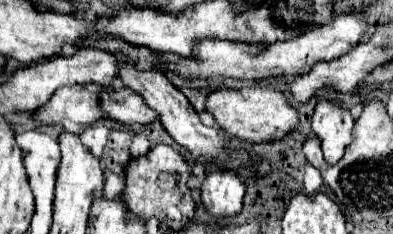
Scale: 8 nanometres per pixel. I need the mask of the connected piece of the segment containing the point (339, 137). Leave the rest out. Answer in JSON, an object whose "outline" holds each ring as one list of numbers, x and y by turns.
{"outline":[[327,98,317,102,311,128,313,134,321,138,323,156,329,164,335,164,343,156,345,146,353,140,353,124,355,120,349,108]]}

